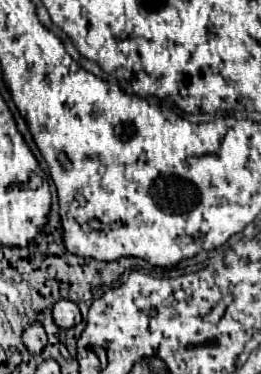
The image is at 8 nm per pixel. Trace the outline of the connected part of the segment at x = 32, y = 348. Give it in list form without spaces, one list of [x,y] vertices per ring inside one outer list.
[[[35,321],[33,325],[29,325],[23,331],[23,343],[29,349],[29,353],[41,353],[41,349],[47,343],[47,335],[45,335],[45,329],[39,321]]]

